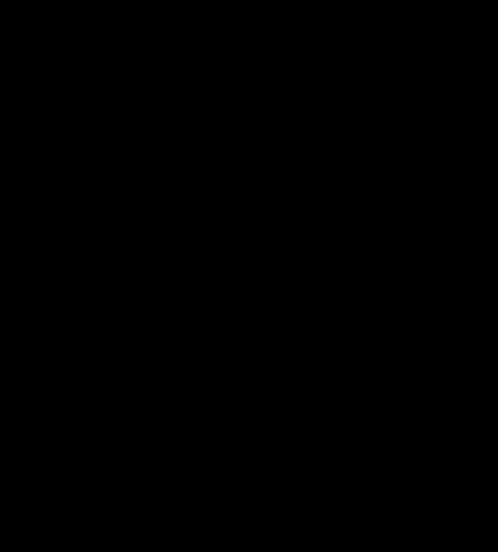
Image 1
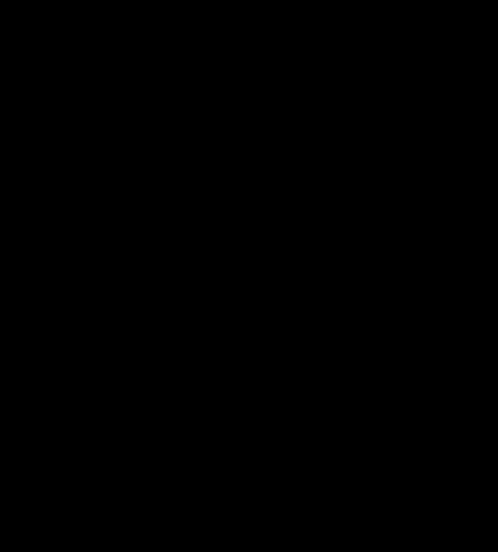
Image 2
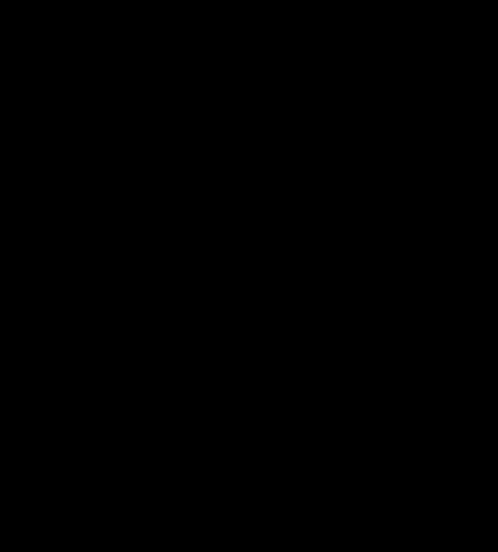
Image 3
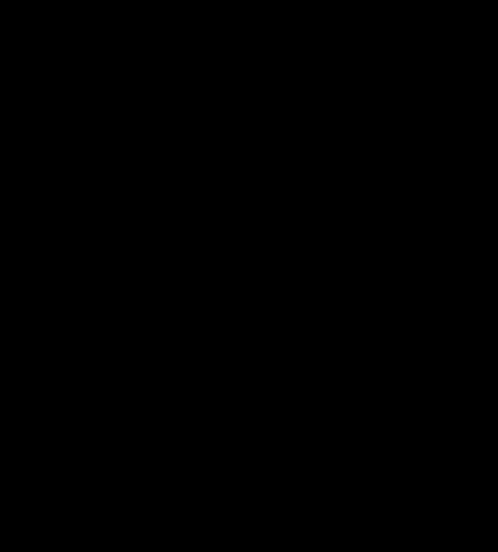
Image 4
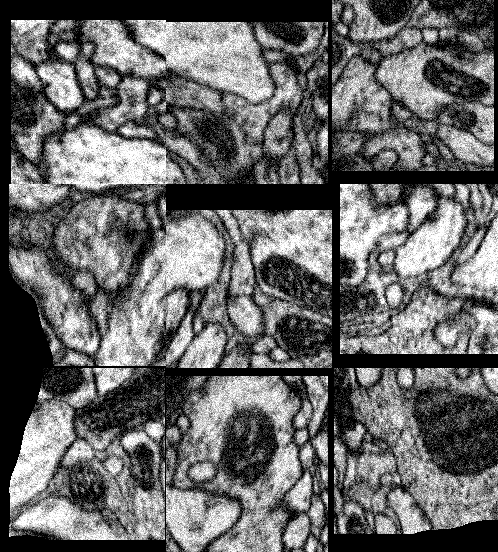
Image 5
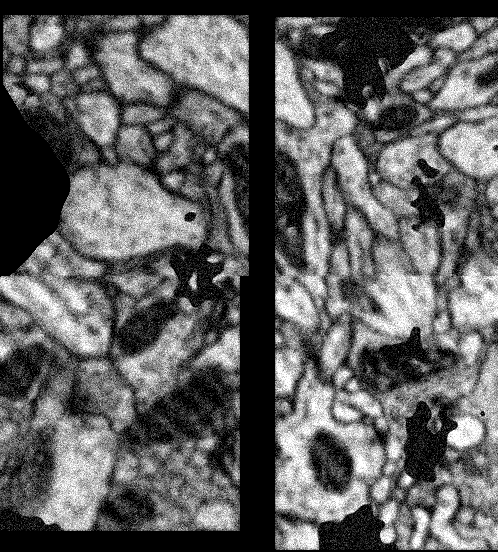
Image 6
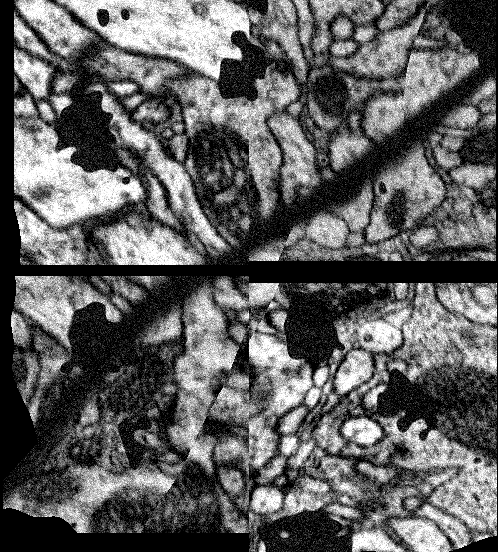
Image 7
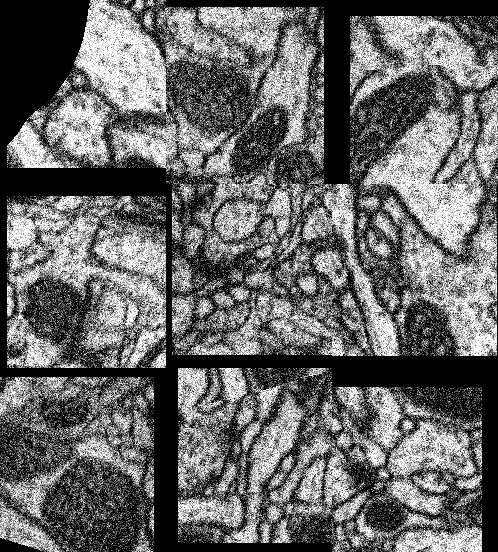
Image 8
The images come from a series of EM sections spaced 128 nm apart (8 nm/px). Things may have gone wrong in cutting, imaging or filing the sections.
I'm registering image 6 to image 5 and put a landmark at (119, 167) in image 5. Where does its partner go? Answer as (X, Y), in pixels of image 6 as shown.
(159, 222)

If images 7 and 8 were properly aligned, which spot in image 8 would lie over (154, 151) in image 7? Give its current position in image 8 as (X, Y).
(367, 284)

